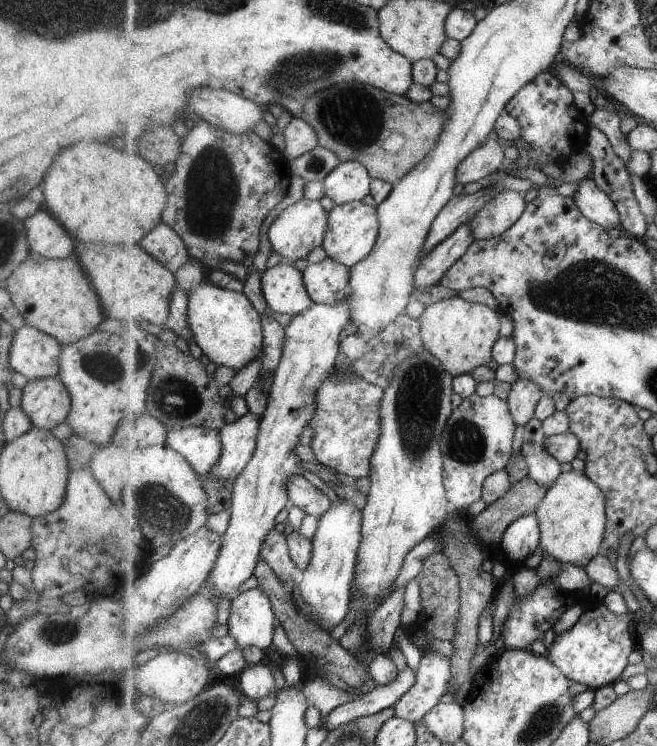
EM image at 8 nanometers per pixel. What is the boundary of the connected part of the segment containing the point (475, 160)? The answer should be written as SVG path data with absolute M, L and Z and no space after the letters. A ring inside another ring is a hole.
M493 130L483 146L477 147L461 161L456 172L456 180L463 186L477 182L489 176L491 172L499 171L506 161L505 148L499 144L499 136Z

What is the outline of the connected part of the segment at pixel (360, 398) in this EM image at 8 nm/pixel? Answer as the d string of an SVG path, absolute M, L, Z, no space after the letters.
M355 370L346 377L335 371L325 380L317 391L316 415L309 424L314 430L314 439L309 446L319 462L355 479L370 476L372 456L381 436L380 408L384 394L383 387L366 381Z

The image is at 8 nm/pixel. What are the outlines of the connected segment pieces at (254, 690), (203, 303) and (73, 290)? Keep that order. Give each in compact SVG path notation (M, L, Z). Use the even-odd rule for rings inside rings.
M268 662L248 665L247 668L239 675L240 688L245 694L253 700L261 700L265 696L274 696L275 676Z
M205 280L191 292L188 313L196 344L208 360L217 366L228 366L236 372L245 368L249 362L262 358L264 346L262 314L244 292L236 293Z
M29 253L29 256L6 278L6 285L7 294L21 314L25 325L52 336L60 345L75 342L91 334L99 329L100 322L105 318L98 296L74 255L64 259L46 259L37 253Z

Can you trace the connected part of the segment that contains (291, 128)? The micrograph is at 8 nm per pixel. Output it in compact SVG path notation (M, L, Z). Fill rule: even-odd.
M293 118L282 132L285 140L285 156L289 161L320 146L320 136L303 118Z

